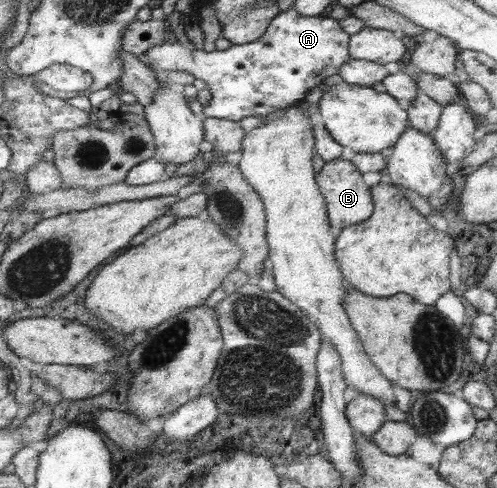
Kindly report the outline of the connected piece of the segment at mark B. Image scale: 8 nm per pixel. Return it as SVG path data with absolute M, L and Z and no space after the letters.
M338 158L325 162L317 173L316 179L320 185L320 191L324 193L327 200L329 220L333 227L343 230L348 226L363 223L374 213L372 187L365 184L363 173L352 161Z

